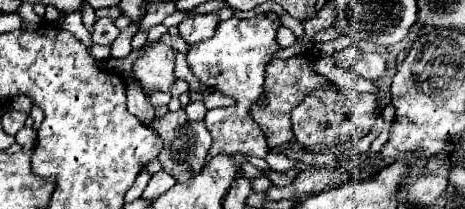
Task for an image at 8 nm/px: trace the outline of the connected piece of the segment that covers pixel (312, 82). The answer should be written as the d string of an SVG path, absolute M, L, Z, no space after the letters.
M294 56L288 60L272 60L266 66L266 82L264 82L264 96L266 98L258 98L250 106L248 112L254 118L254 122L262 128L262 132L266 134L270 150L278 148L294 138L292 128L290 128L292 108L296 108L304 100L304 96L308 92L312 92L312 88L322 88L322 84L326 84L326 82L328 80L324 76L312 72L312 56Z

